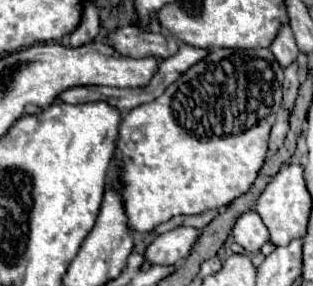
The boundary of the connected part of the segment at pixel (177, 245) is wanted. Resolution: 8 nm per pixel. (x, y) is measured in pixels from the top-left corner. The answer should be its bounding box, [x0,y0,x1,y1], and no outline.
[145,227,199,269]

